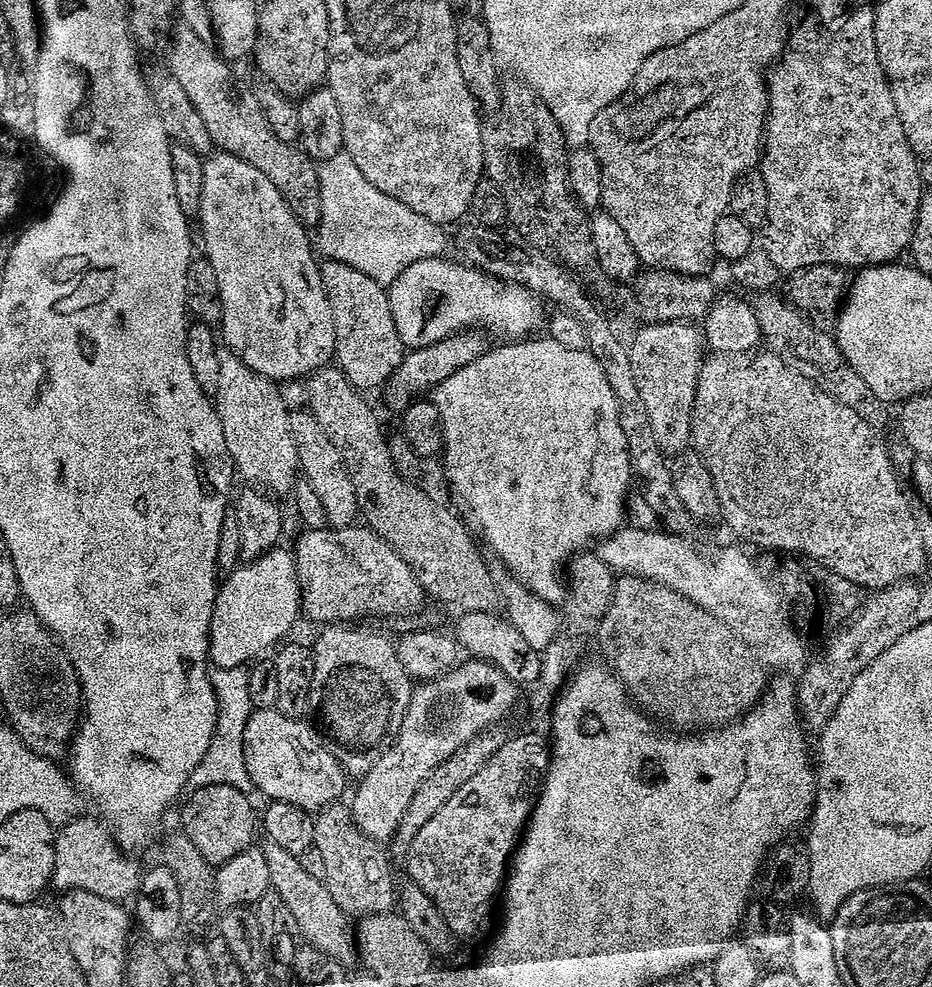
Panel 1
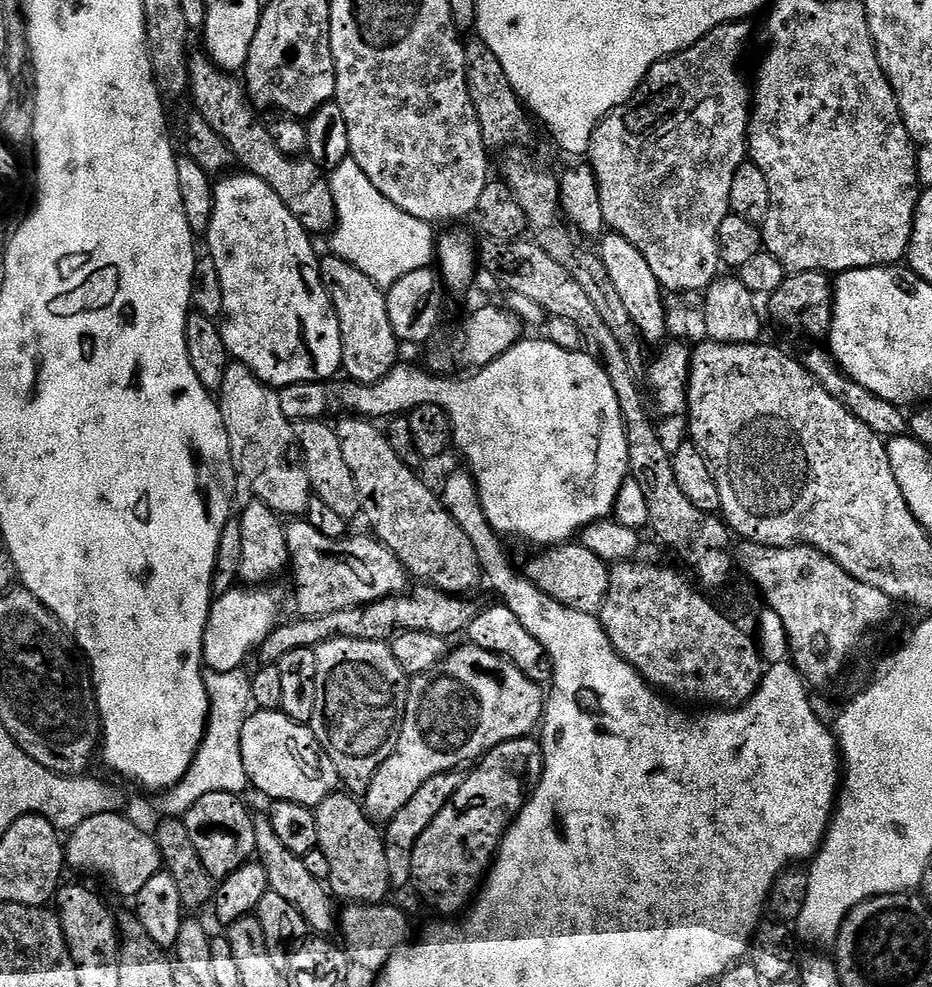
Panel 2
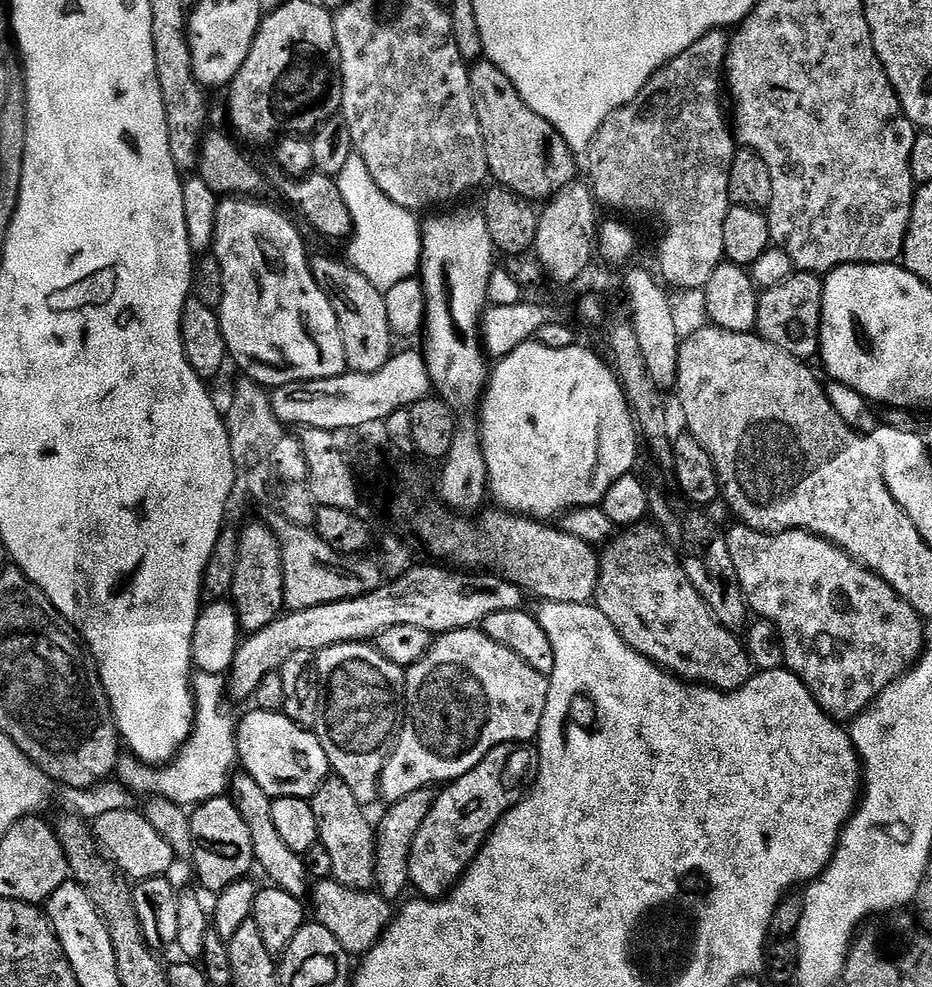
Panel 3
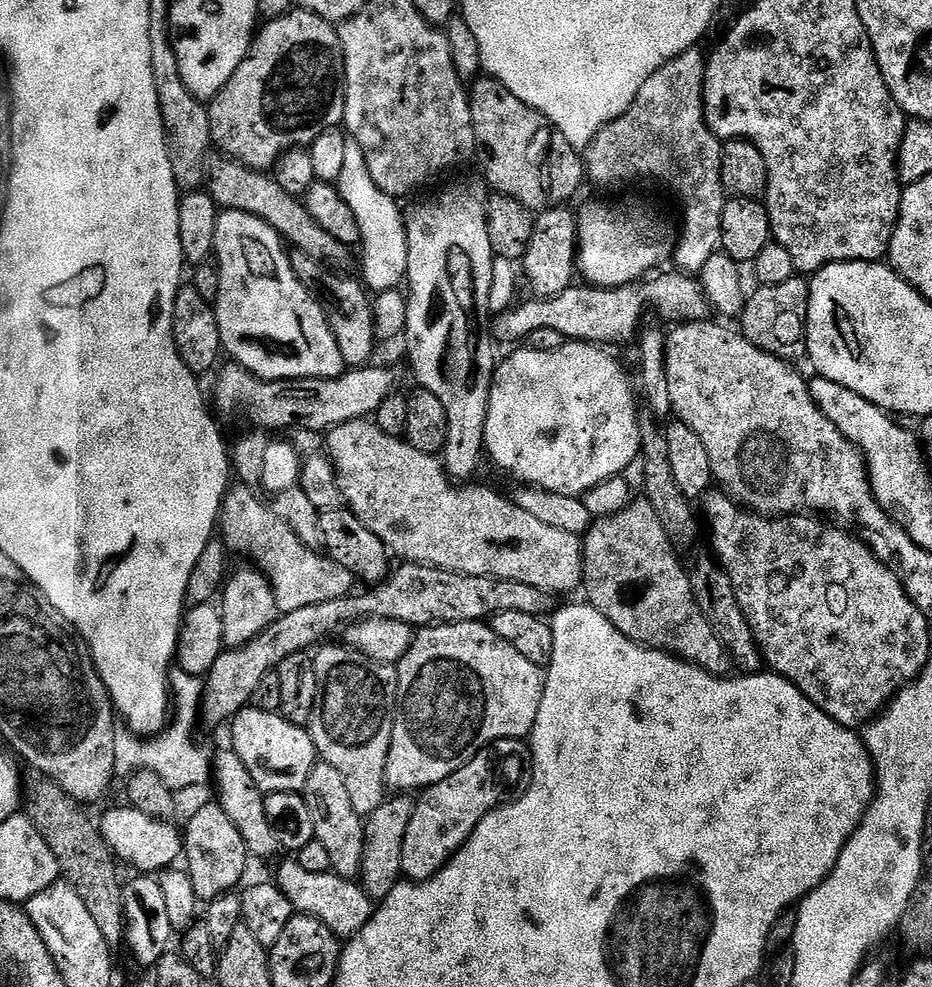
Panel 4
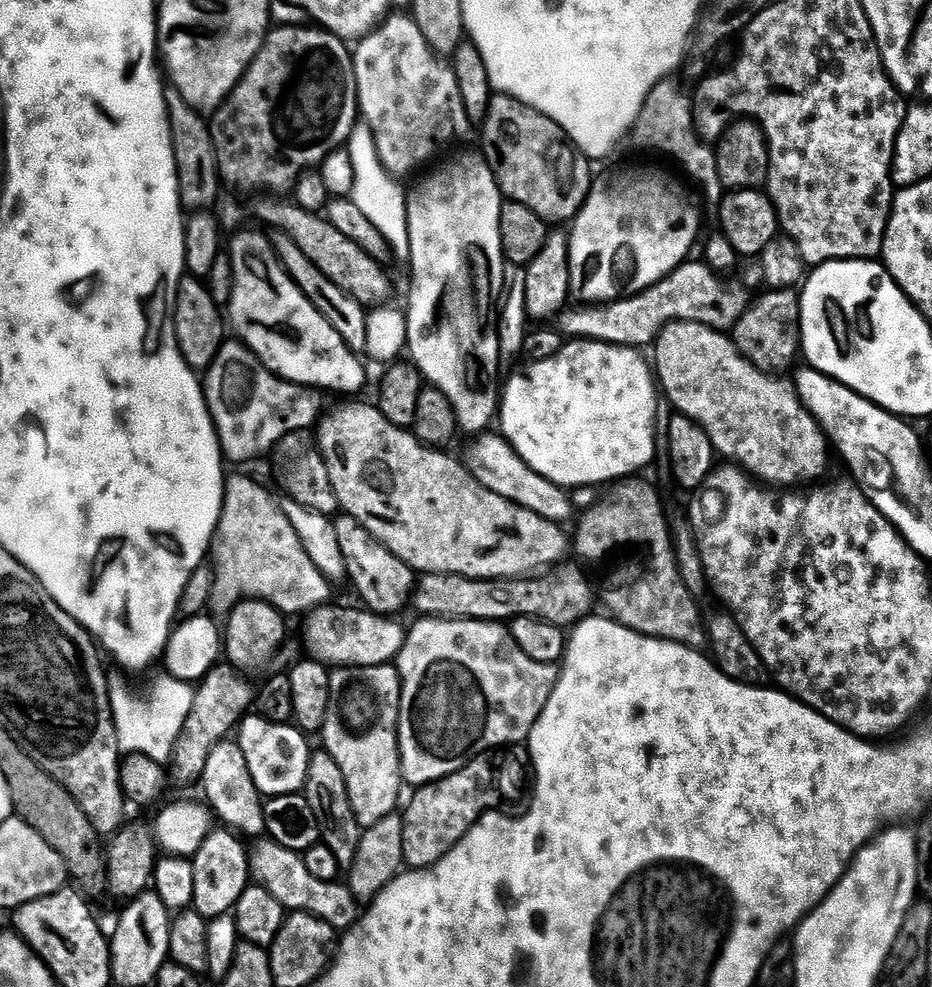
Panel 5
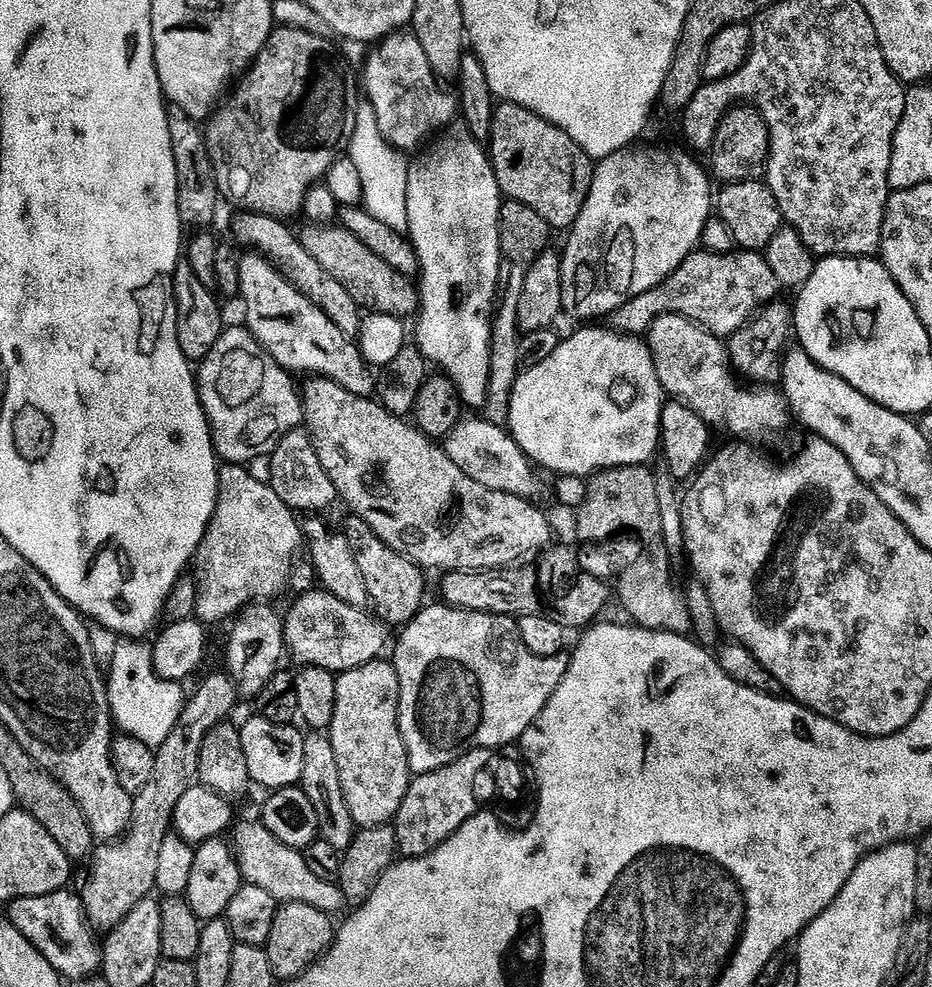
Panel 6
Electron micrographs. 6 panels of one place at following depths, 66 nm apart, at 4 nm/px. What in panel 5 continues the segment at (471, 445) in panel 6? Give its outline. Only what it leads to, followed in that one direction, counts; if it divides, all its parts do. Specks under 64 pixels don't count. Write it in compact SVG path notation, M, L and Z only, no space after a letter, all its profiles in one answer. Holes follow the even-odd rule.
M481 434L471 441L472 449L468 452L466 467L486 490L494 490L494 494L502 494L510 502L522 506L526 510L534 510L542 518L564 526L574 513L572 497L565 489L559 488L554 482L542 478L509 446L508 441L499 434Z

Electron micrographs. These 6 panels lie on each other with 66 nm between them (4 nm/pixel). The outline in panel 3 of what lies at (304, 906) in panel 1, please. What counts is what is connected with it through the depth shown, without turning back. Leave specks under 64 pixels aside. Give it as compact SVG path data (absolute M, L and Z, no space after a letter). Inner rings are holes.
M240 770L232 777L230 799L238 806L238 810L242 814L242 819L246 821L246 826L250 829L250 842L254 842L254 854L256 855L254 864L257 869L261 868L268 875L267 883L271 887L286 890L286 894L294 894L301 898L307 897L310 892L310 877L304 865L303 855L290 850L290 846L286 846L286 842L282 842L282 838L278 834L278 829L274 827L274 817L270 815L273 797L268 796L266 790L262 790L262 786L258 786L258 782L254 782L254 778L250 778L248 772Z

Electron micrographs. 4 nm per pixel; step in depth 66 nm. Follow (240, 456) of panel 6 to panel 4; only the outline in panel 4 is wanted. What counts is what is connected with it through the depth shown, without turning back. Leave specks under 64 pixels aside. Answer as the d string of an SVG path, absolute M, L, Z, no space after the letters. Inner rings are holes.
M226 364L219 369L217 406L232 416L249 416L256 423L253 425L264 430L305 428L308 434L324 434L339 424L375 417L386 398L393 395L396 384L394 373L377 366L354 368L333 380L259 380L241 364Z

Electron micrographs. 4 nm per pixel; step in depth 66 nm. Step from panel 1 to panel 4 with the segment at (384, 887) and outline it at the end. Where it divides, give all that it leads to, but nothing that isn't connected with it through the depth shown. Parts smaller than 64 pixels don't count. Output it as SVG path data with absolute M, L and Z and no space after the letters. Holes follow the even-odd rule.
M323 762L317 763L302 793L306 806L310 806L310 814L314 817L315 840L326 846L330 854L331 871L347 880L359 881L364 857L365 817L354 810L354 802L350 802L350 790L339 770Z

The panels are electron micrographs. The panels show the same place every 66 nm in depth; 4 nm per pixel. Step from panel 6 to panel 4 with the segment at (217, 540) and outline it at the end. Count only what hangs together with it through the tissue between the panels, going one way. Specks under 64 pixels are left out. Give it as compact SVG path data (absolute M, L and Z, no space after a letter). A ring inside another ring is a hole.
M229 487L218 524L222 532L224 528L223 539L227 547L233 553L241 552L242 555L249 556L252 559L249 561L255 562L268 577L281 613L337 600L353 591L354 577L350 570L346 570L346 566L338 566L338 562L317 549L307 548L298 534L294 534L292 527L278 514L274 514L274 510L270 510L268 505L262 503L251 488Z

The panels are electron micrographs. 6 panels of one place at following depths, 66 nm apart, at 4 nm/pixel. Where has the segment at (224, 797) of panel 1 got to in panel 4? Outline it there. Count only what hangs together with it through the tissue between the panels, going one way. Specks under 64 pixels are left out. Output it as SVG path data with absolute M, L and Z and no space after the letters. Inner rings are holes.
M219 802L211 803L202 805L193 814L188 820L188 832L186 828L186 871L201 902L217 900L236 890L250 863L248 847L242 842L242 834L238 834L238 826L226 818L226 810L222 810Z

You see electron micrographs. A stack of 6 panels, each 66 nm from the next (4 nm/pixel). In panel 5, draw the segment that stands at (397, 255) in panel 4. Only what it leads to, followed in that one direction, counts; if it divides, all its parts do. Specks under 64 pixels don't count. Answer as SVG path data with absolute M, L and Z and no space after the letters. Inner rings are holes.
M360 122L352 129L351 136L346 141L346 150L350 154L350 162L354 168L354 180L350 198L374 222L378 234L388 241L389 245L400 246L408 243L408 201L406 199L405 189L400 189L397 179L382 166L377 156L376 143L372 137L372 131L368 125Z

